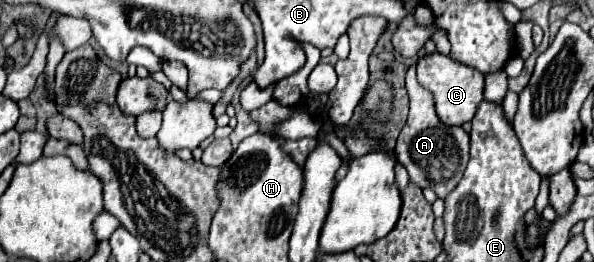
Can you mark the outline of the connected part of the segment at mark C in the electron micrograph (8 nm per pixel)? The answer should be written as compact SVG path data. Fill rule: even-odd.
M436 52L430 56L418 58L416 74L418 74L418 82L434 94L436 112L444 124L462 126L464 122L470 122L474 118L478 104L482 102L482 92L484 92L484 74L482 72Z

